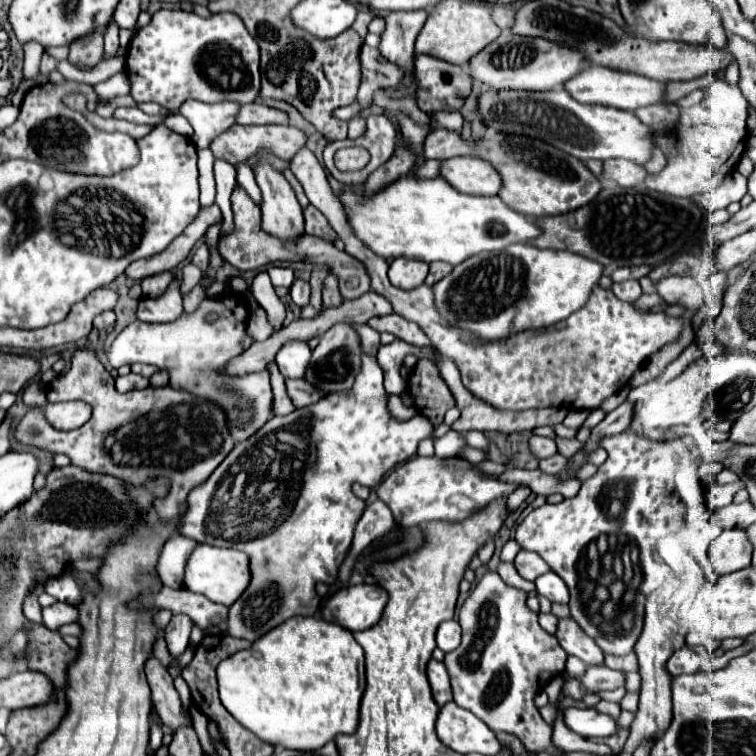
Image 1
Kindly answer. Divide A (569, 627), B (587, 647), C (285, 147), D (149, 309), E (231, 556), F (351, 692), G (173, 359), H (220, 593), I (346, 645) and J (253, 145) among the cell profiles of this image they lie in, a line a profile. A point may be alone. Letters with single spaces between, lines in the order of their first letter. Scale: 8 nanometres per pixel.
A B
C J
D
E H
F I
G

